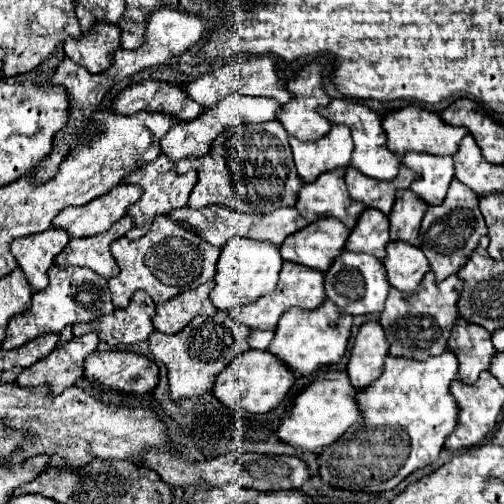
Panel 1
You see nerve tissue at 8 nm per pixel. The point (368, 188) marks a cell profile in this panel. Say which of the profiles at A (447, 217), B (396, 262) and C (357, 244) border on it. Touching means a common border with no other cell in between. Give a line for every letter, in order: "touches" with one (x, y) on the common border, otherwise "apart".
A: apart
B: apart
C: touches (377, 209)

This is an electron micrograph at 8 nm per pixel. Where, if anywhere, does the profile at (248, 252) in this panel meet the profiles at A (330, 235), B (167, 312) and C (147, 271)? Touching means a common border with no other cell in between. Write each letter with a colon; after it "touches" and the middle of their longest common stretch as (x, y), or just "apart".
A: touches (280, 254)
B: touches (210, 298)
C: touches (216, 264)

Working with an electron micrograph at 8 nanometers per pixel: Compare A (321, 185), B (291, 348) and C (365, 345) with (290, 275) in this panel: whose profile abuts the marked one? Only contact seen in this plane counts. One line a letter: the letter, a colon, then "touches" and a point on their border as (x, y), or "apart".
A: apart
B: touches (298, 307)
C: apart

